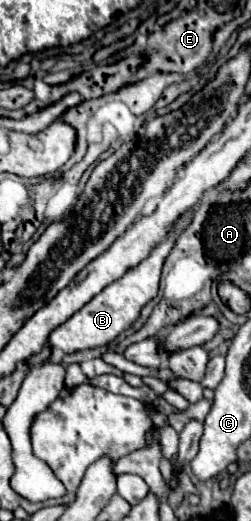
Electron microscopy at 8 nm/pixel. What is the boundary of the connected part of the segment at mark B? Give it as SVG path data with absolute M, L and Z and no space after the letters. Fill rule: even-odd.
M190 208L188 212L184 212L168 230L166 240L162 240L156 248L152 248L152 252L148 254L148 258L144 258L138 266L130 268L122 278L114 280L112 284L108 284L102 292L98 292L88 304L84 304L72 318L68 318L64 324L60 324L48 338L48 344L52 348L60 348L66 354L72 352L80 352L80 350L88 350L88 348L98 348L98 346L108 346L110 342L114 342L124 330L128 330L140 316L140 310L158 294L158 282L160 282L160 272L162 272L162 264L166 260L166 256L170 254L176 238L180 236L180 232L190 224L194 216L194 210Z

